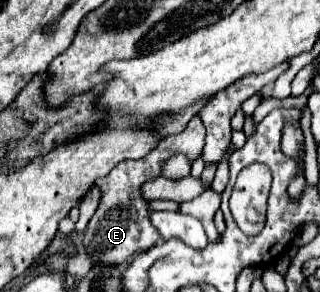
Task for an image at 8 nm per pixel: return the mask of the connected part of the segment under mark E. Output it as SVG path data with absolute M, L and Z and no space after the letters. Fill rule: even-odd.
M194 116L188 122L184 132L162 140L150 154L146 154L140 160L120 162L106 178L100 178L96 182L102 192L102 200L100 200L96 214L90 218L88 228L84 230L84 238L82 238L84 250L94 266L98 266L98 264L120 266L136 252L148 250L150 246L154 246L158 242L160 234L158 234L158 230L154 230L154 226L150 222L150 206L148 206L150 200L146 200L142 196L140 188L142 188L142 184L158 178L162 174L162 162L174 154L186 154L186 158L190 158L190 162L194 162L202 154L204 136L206 136L204 124L198 116Z

